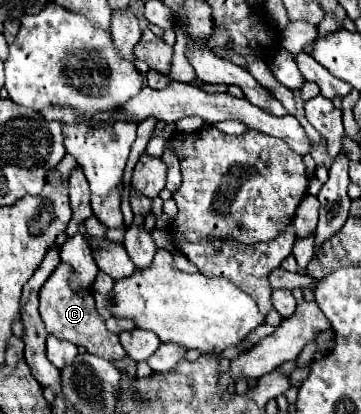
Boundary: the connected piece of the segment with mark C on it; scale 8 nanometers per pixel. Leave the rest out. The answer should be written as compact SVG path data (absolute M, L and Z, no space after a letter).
M61 262L41 288L39 312L41 312L41 318L45 322L47 332L57 336L57 338L69 340L77 346L83 346L89 354L101 356L105 360L127 358L127 352L119 342L119 334L109 332L105 326L105 318L95 310L93 294L85 292L85 290L79 290L79 292L71 290L69 278L71 278L71 266L67 262Z

